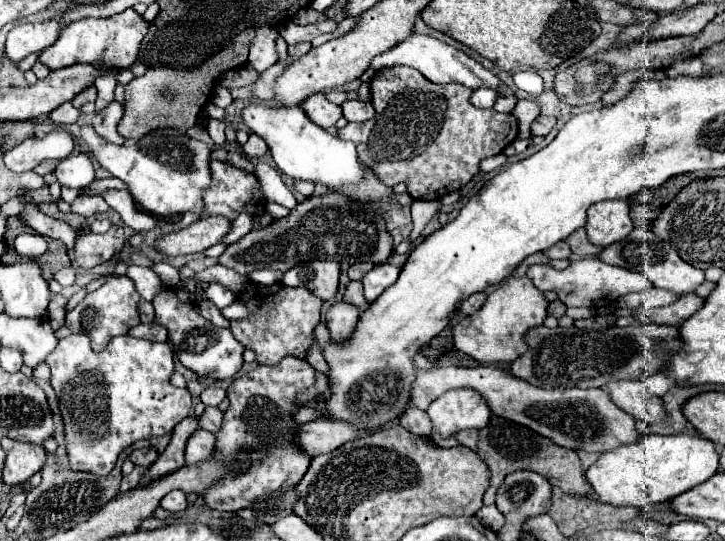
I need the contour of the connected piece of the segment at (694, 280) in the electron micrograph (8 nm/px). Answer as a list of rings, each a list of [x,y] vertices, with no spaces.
[[[634,229],[626,239],[616,241],[608,247],[604,247],[604,251],[600,253],[600,259],[616,265],[616,267],[624,267],[624,269],[632,269],[632,271],[640,271],[644,273],[650,283],[658,289],[666,289],[674,295],[686,295],[686,293],[694,293],[696,287],[700,287],[700,283],[704,283],[704,271],[688,265],[686,261],[682,261],[678,257],[678,253],[670,247],[670,243],[658,239],[652,229]]]

